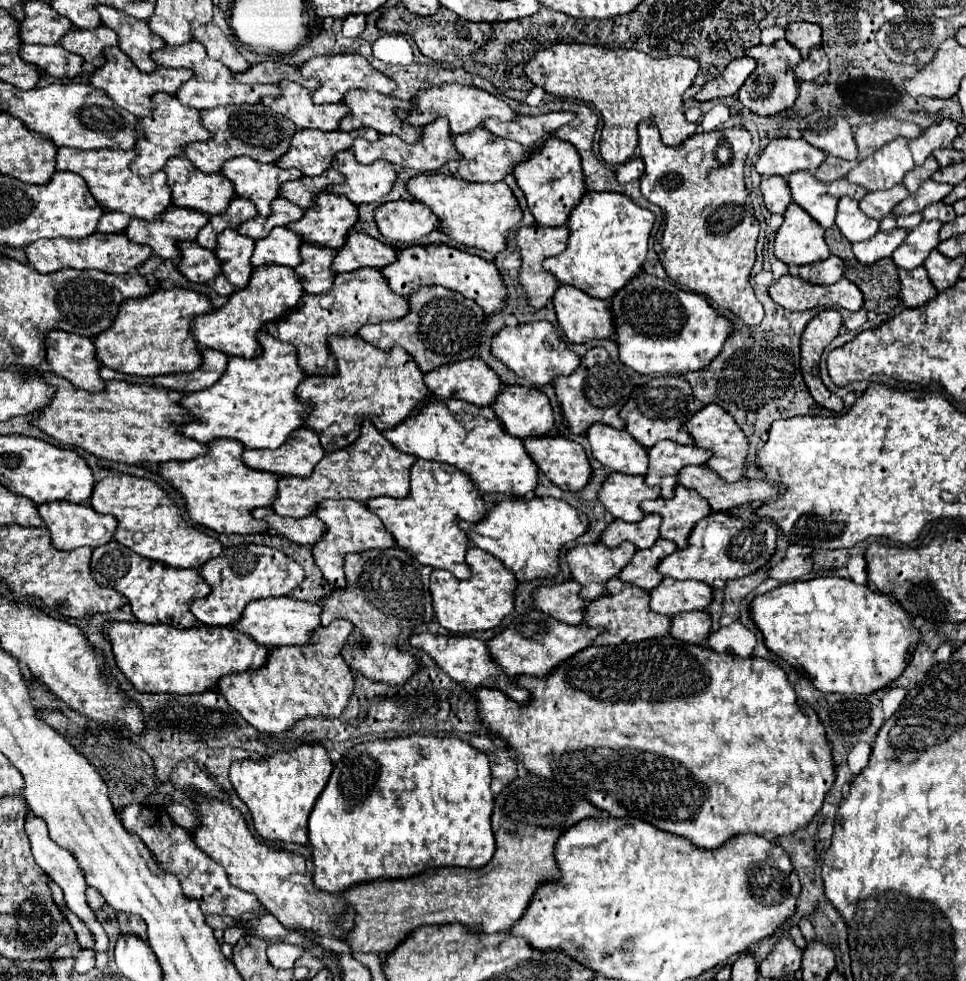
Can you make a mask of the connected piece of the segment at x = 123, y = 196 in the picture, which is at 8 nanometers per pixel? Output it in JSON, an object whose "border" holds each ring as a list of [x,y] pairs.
{"border":[[[58,148],[56,152],[56,168],[80,174],[104,212],[122,212],[128,216],[154,220],[170,206],[170,186],[166,184],[166,174],[156,172],[154,176],[138,176],[130,170],[132,160],[132,150],[124,152],[102,148],[94,152],[78,152],[78,148]]]}

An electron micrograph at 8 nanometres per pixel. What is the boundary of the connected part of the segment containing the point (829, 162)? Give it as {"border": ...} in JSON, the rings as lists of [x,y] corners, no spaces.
{"border":[[[828,156],[822,166],[816,170],[816,178],[822,180],[824,184],[830,184],[834,180],[840,180],[840,178],[846,178],[846,174],[856,166],[856,162],[846,162],[846,160],[840,160],[840,158],[834,158],[834,156]]]}

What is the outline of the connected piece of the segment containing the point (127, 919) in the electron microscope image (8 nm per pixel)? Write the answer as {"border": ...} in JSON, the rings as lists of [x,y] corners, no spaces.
{"border":[[[118,912],[116,918],[120,922],[120,932],[134,932],[136,936],[142,936],[142,940],[146,940],[146,924],[144,920],[140,920],[140,916]]]}

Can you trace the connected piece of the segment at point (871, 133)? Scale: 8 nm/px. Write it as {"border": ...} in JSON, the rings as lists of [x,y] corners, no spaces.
{"border":[[[880,120],[876,124],[864,124],[856,128],[854,140],[858,144],[858,158],[866,158],[874,154],[878,148],[888,144],[890,140],[902,136],[908,140],[914,140],[922,134],[922,130],[912,124],[912,122],[902,122],[902,120]]]}

